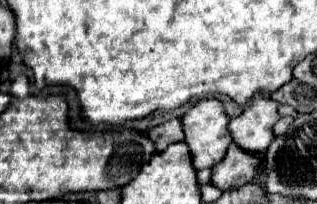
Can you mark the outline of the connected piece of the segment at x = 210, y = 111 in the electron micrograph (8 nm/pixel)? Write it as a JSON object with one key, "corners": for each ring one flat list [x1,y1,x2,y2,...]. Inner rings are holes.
{"corners":[[198,100,198,102,182,116,184,142,188,144,194,170,212,168,214,164,218,164,218,160,222,160,222,156,226,154,226,148,232,144,230,134,226,134,226,124,228,124,228,122,230,122,230,118,226,116,226,112,224,112,224,108,222,108,222,102,218,102,218,100]]}

